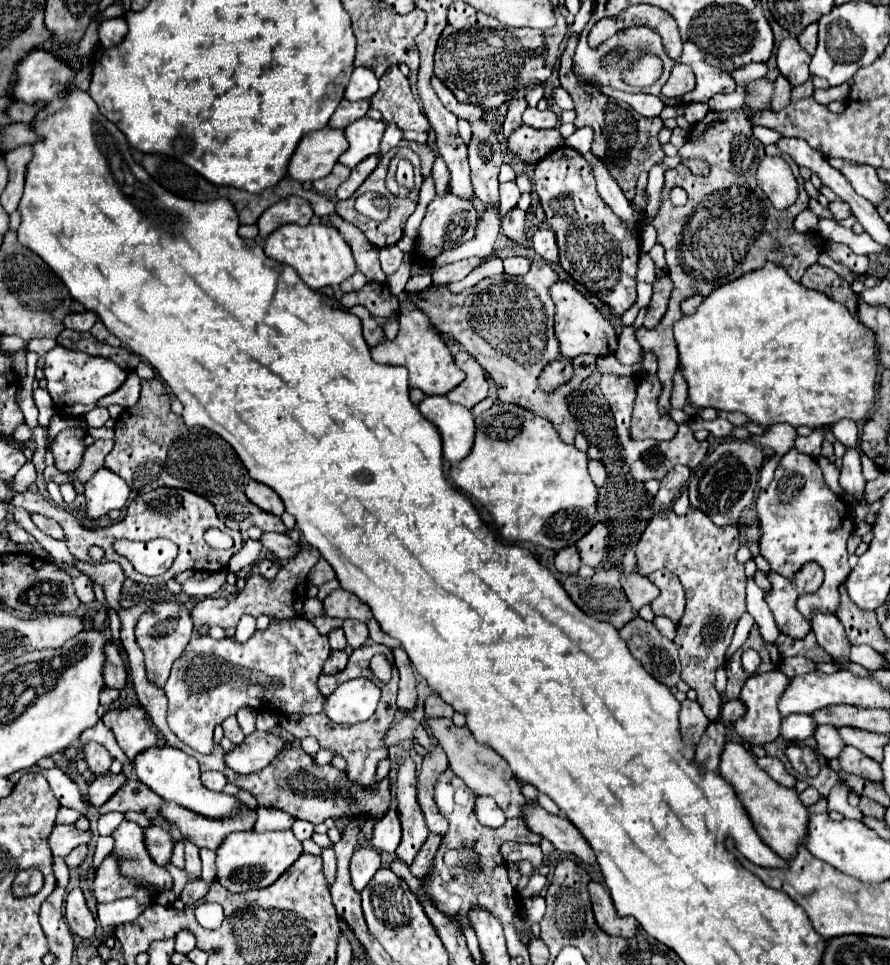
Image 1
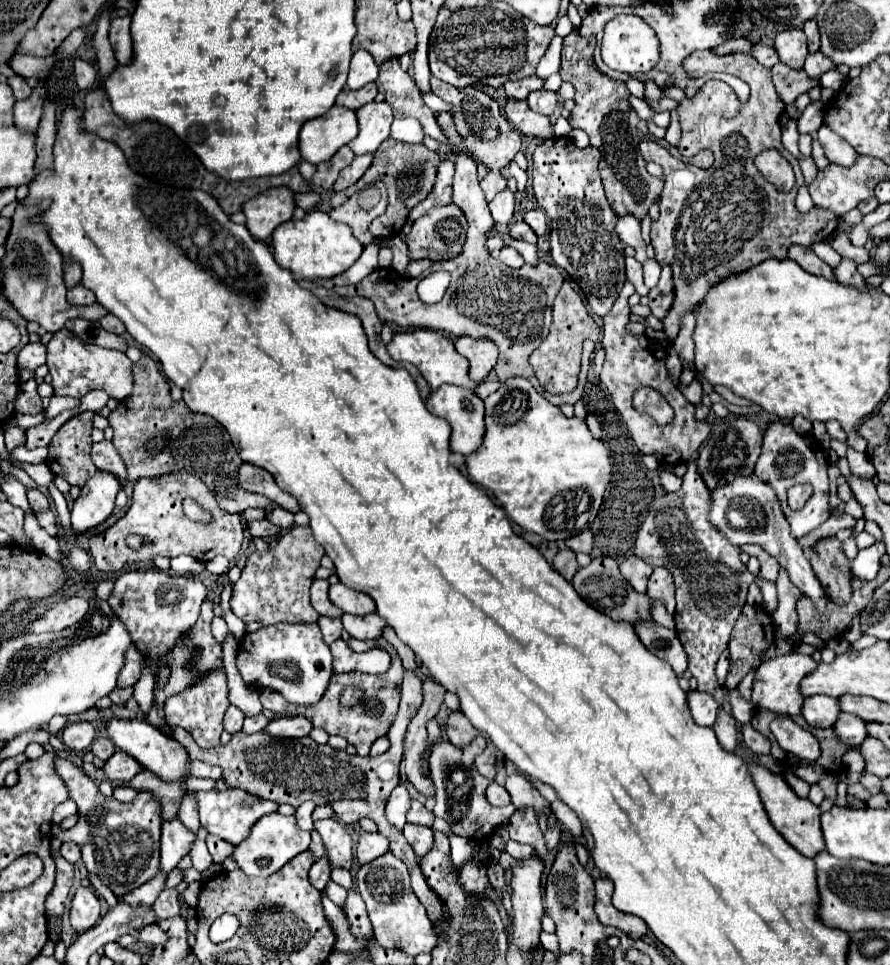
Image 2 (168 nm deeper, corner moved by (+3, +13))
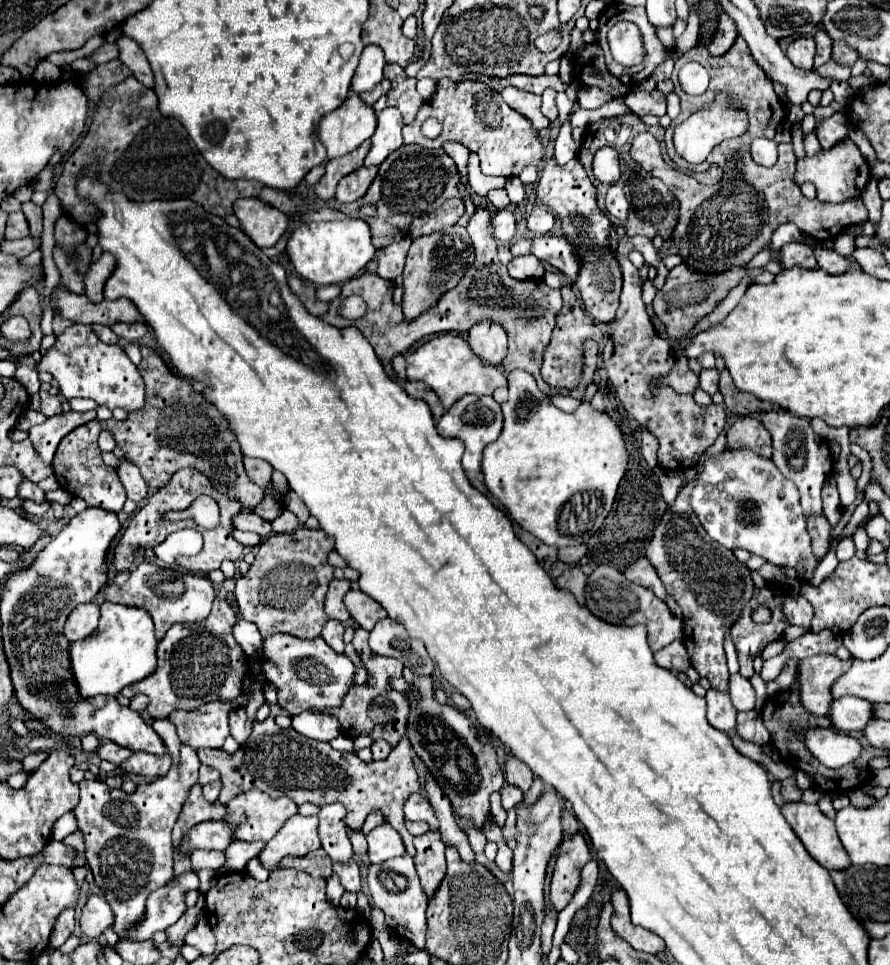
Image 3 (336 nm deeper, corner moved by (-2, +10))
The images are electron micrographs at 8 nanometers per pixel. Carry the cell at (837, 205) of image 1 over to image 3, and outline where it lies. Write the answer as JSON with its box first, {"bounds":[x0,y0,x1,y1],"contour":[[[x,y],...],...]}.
{"bounds":[795,138,867,202],"contour":[[[845,138],[831,146],[829,150],[819,150],[815,156],[805,156],[797,160],[795,182],[813,182],[817,188],[817,198],[823,202],[845,202],[849,198],[861,196],[867,186],[867,160],[861,156],[859,148],[851,138]]]}

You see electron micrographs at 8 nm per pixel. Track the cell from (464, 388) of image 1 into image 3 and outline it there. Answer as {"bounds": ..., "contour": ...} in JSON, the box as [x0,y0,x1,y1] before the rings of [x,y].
{"bounds":[469,320,507,366],"contour":[[[481,320],[469,330],[471,350],[485,362],[499,366],[507,354],[507,334],[499,322]]]}

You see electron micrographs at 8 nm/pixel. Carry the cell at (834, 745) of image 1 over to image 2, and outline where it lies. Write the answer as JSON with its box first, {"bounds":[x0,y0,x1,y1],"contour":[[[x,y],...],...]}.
{"bounds":[832,713,868,747],"contour":[[[840,713],[836,723],[832,725],[832,731],[834,731],[834,735],[838,737],[840,743],[850,745],[850,747],[854,747],[854,745],[858,747],[866,739],[866,735],[868,735],[864,725],[866,723],[860,717],[850,715],[850,713]]]}

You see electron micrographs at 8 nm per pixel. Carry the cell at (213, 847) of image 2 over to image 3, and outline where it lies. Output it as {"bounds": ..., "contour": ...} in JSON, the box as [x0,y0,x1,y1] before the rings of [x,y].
{"bounds":[221,842,265,874],"contour":[[[231,842],[231,846],[225,850],[227,854],[227,862],[225,866],[221,868],[223,874],[233,874],[233,872],[243,872],[245,864],[251,860],[251,858],[257,858],[263,850],[265,842]]]}

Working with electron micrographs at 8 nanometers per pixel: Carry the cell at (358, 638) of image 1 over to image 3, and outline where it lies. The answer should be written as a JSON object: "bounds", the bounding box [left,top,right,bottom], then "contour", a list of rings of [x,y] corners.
{"bounds":[369,618,435,676],"contour":[[[391,618],[377,622],[371,632],[369,646],[375,654],[399,658],[405,666],[411,666],[411,672],[419,676],[431,676],[435,670],[435,664],[429,658],[423,642],[409,638],[407,630]]]}

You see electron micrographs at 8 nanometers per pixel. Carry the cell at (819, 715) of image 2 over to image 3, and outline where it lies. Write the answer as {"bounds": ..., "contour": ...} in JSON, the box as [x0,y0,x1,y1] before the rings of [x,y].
{"bounds":[829,696,873,732],"contour":[[[857,696],[837,698],[829,712],[829,720],[841,732],[863,732],[873,716],[873,704]]]}

